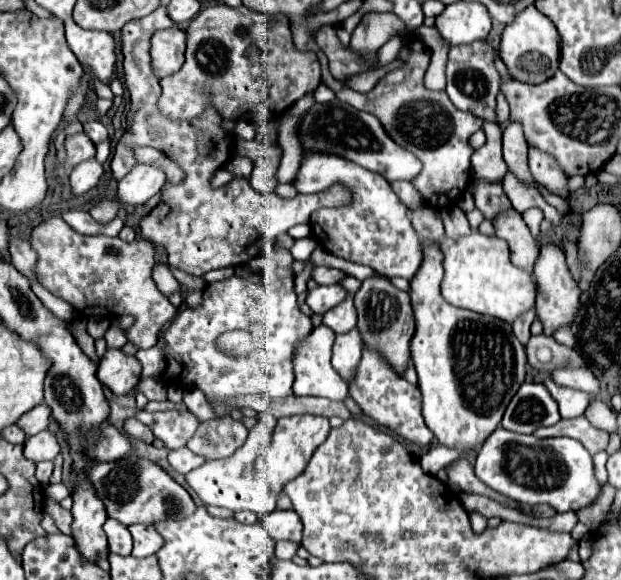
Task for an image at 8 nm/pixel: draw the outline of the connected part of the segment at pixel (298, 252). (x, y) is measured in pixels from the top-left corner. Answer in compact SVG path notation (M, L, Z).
M305 237L305 239L295 239L295 243L289 251L297 261L307 261L315 247L317 247L317 241L313 237Z

